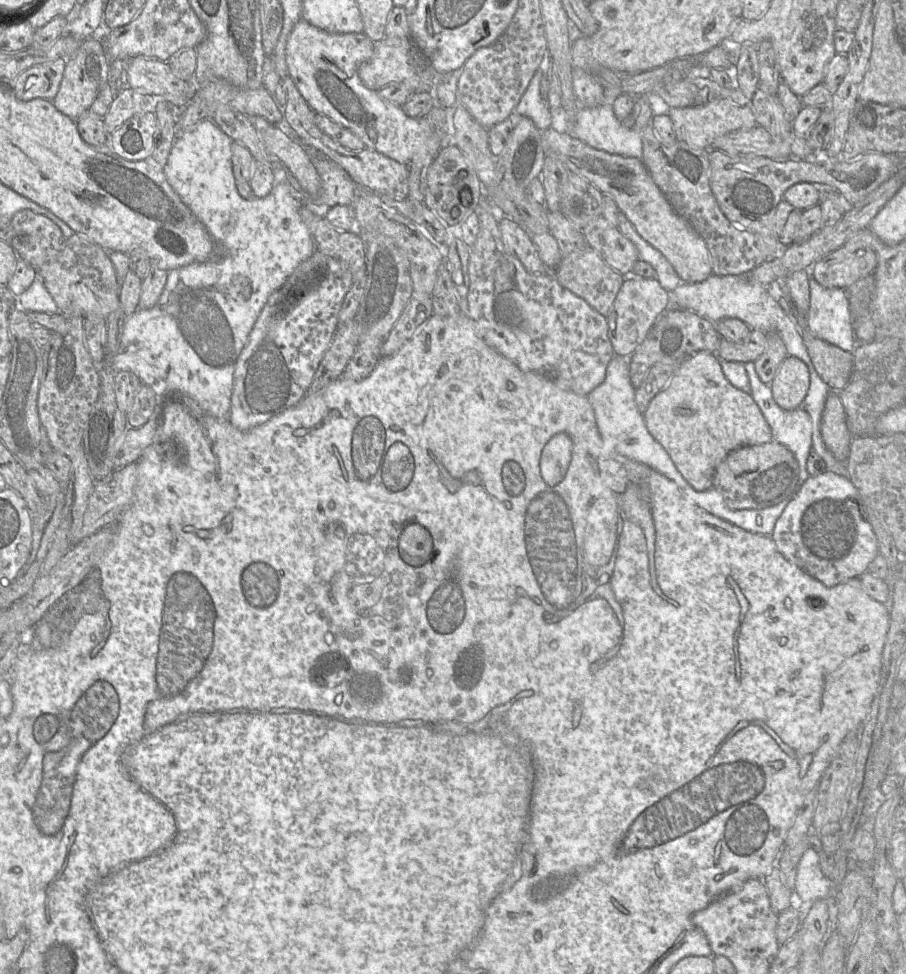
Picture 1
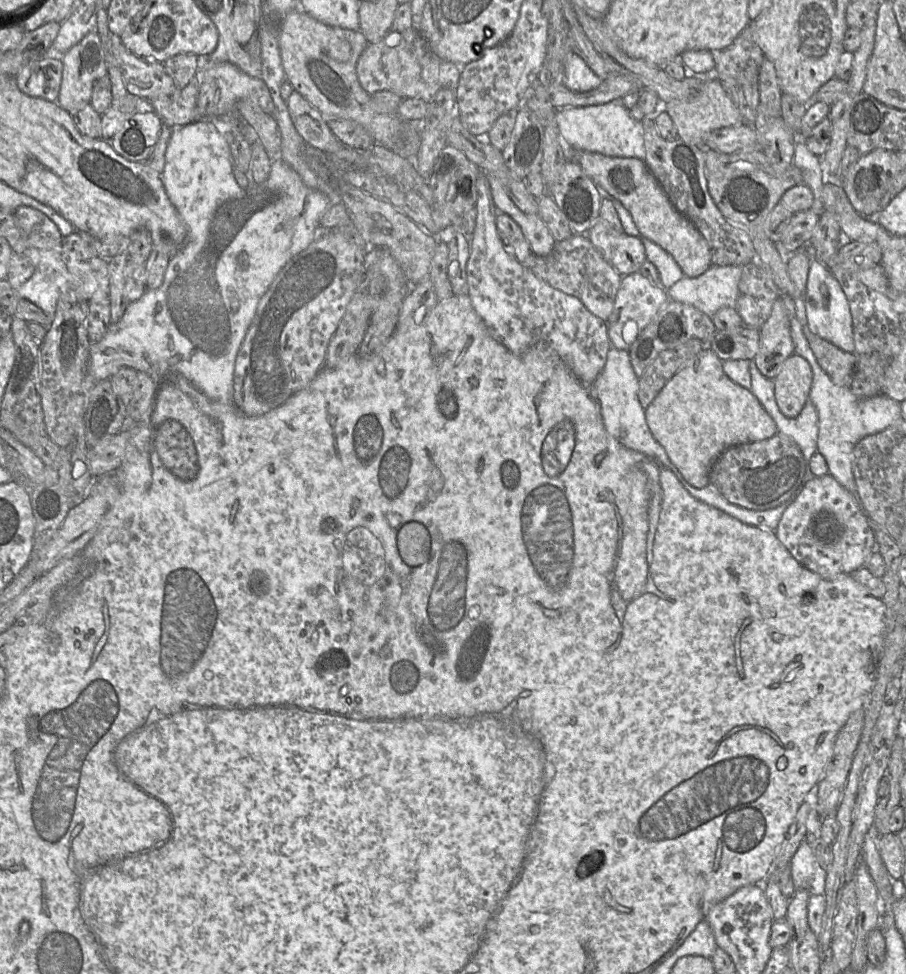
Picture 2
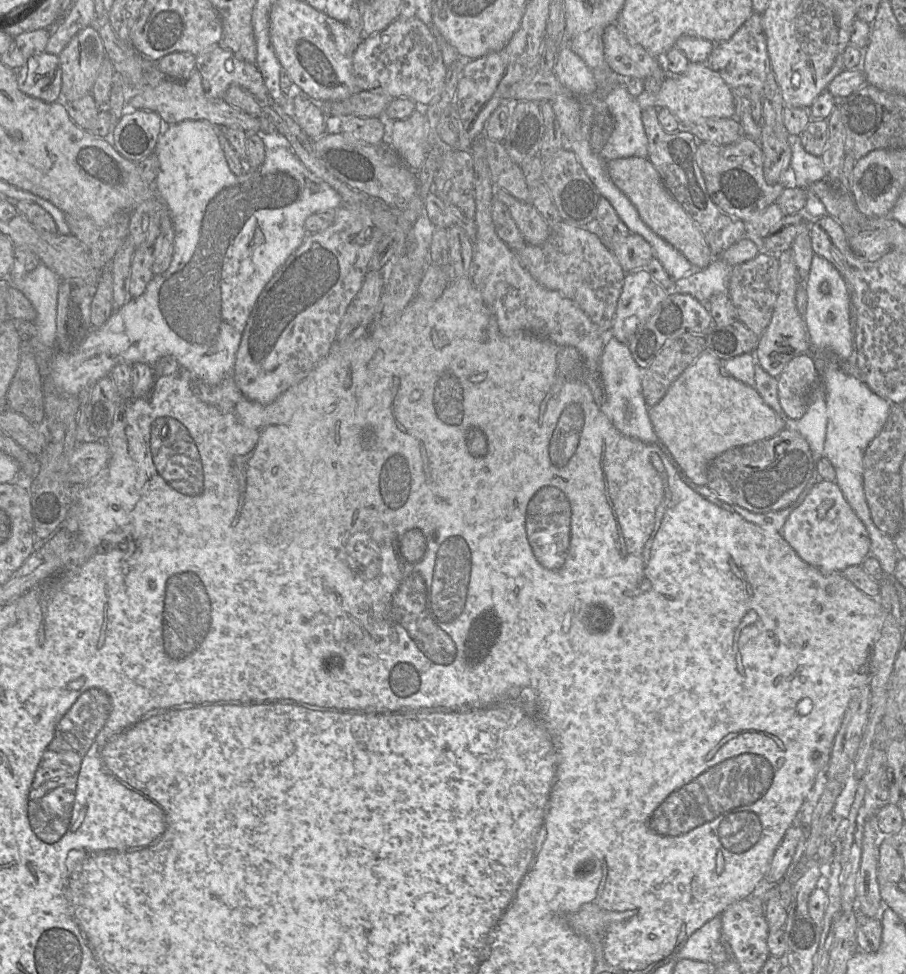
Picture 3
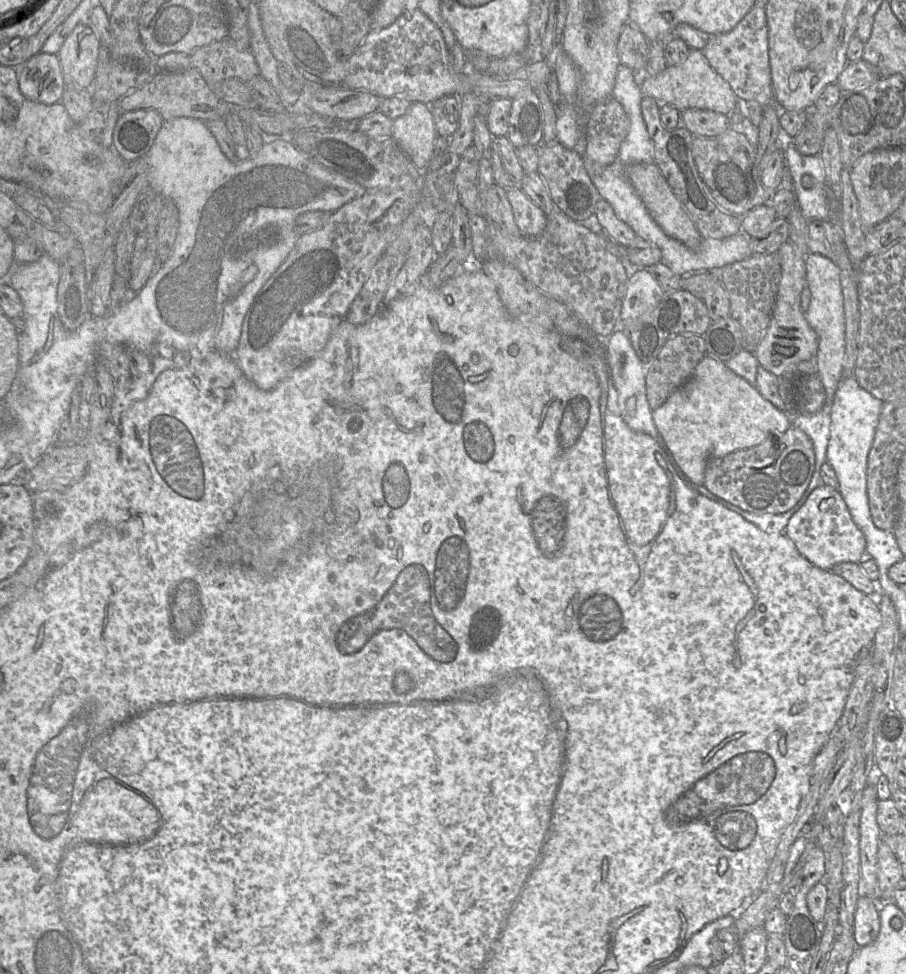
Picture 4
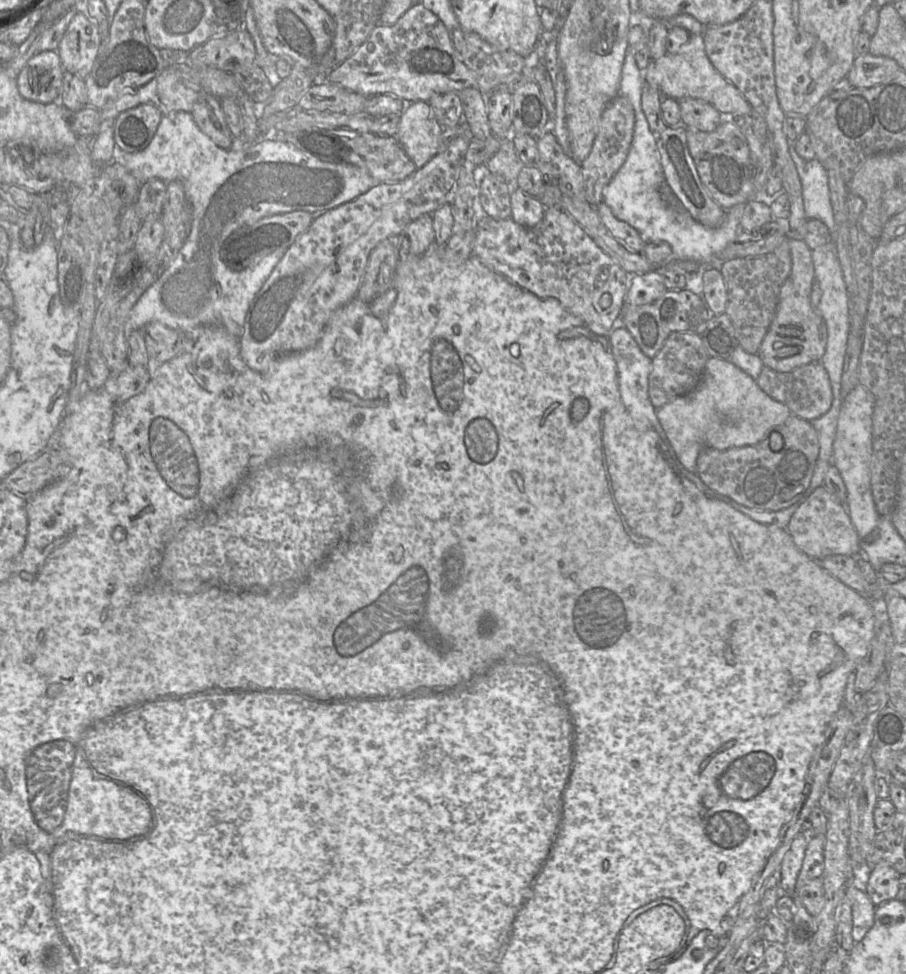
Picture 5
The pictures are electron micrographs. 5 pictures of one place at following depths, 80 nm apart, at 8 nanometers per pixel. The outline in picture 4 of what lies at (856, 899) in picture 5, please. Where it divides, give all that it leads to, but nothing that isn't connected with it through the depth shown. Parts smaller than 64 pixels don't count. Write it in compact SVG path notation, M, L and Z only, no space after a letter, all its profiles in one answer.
M860 895L854 915L854 943L857 948L874 942L880 931L879 902L876 898Z

